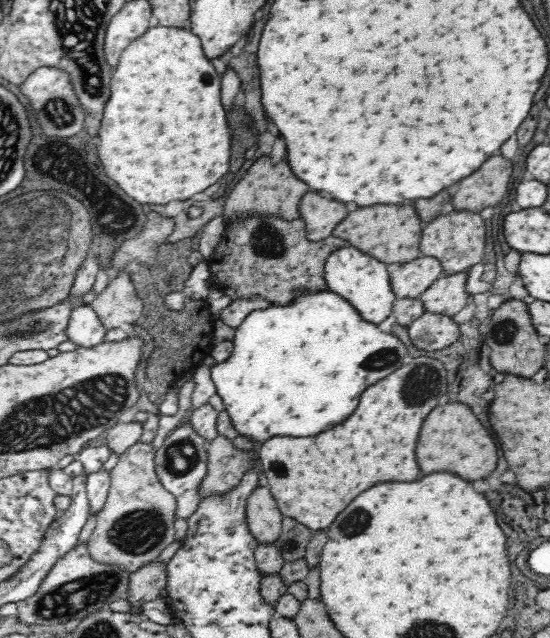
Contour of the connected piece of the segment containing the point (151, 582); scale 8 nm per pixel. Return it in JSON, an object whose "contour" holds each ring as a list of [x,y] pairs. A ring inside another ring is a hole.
{"contour":[[[158,560],[144,565],[134,571],[129,577],[129,589],[127,589],[127,602],[133,615],[141,613],[142,605],[148,601],[159,598],[161,590],[166,587],[166,566]]]}

